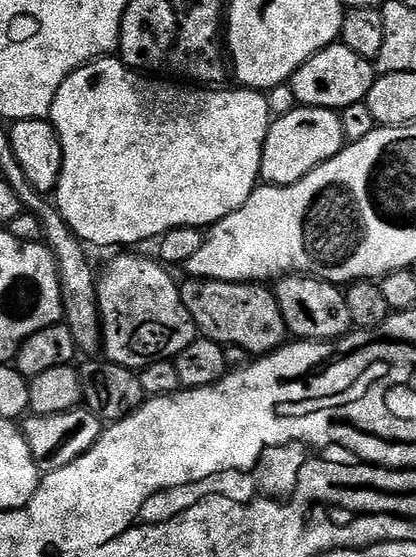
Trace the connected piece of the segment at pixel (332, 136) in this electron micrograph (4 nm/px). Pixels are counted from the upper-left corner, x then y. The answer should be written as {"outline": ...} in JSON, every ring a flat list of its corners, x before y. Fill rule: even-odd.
{"outline":[[304,107,292,109,287,115,276,118,269,126,263,147,260,180,271,185,294,185,312,169,330,161,346,144,340,112]]}

